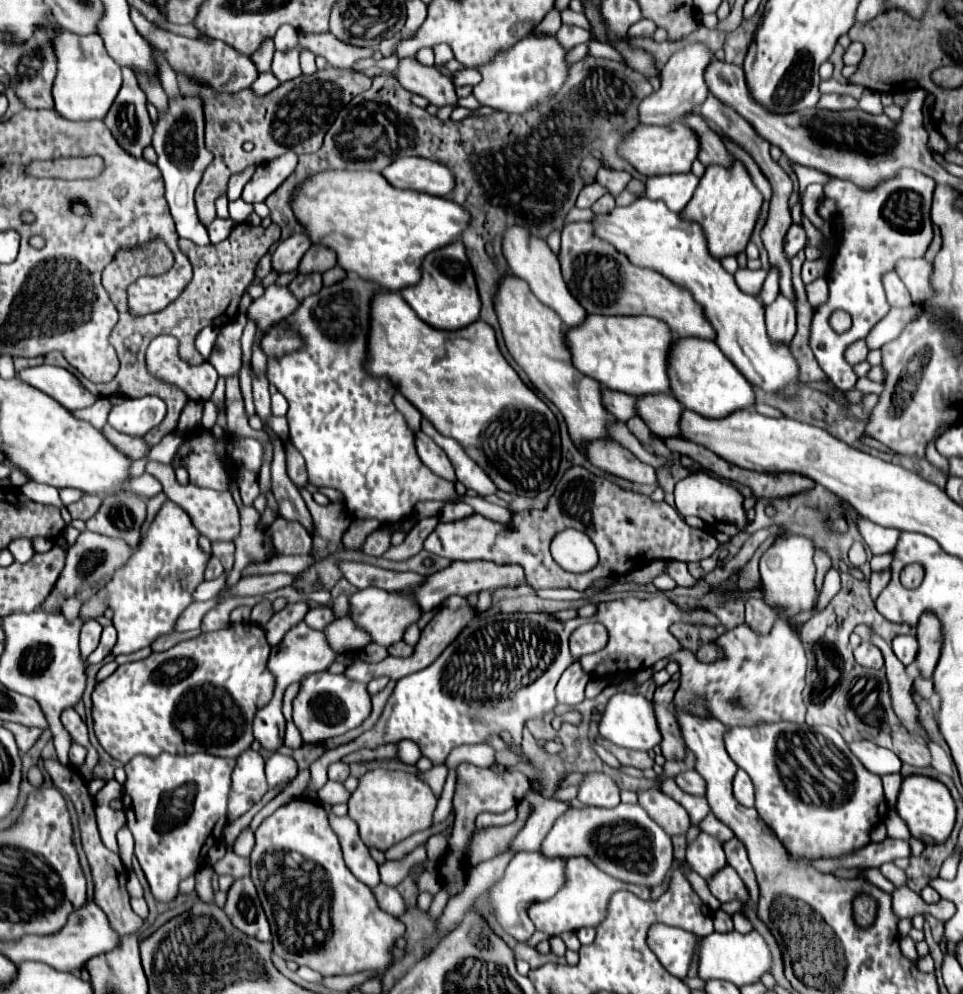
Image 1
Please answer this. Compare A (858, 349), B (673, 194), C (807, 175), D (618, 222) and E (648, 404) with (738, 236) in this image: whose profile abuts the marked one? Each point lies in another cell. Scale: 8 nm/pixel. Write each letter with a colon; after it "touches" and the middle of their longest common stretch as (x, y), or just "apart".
A: apart
B: touches (692, 197)
C: apart
D: touches (704, 234)
E: apart

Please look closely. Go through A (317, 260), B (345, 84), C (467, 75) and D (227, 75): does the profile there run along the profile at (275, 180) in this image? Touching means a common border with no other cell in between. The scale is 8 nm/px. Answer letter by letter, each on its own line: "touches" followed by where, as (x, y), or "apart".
A: apart
B: touches (280, 156)
C: apart
D: apart

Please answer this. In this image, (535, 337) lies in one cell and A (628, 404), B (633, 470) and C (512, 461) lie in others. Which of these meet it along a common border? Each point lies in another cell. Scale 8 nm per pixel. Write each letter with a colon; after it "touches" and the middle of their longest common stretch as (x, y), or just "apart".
A: touches (605, 406)
B: touches (597, 441)
C: touches (534, 389)

